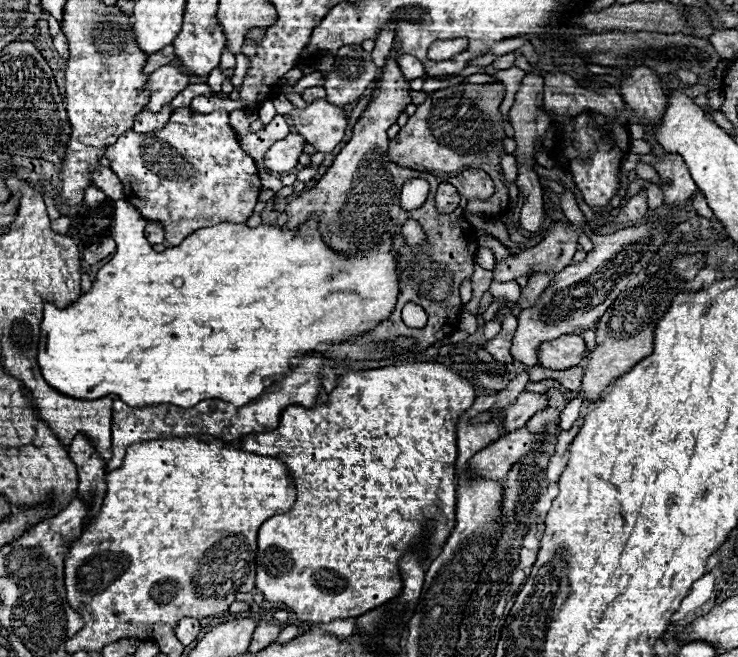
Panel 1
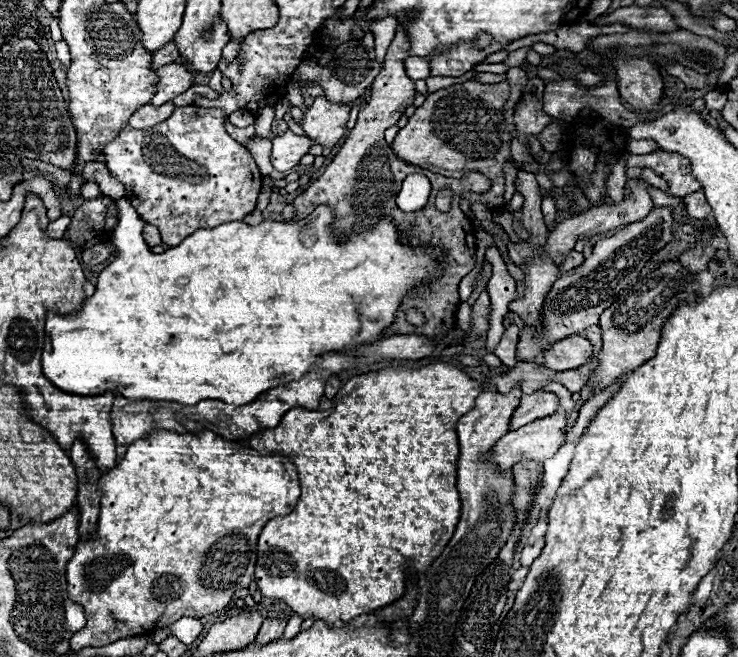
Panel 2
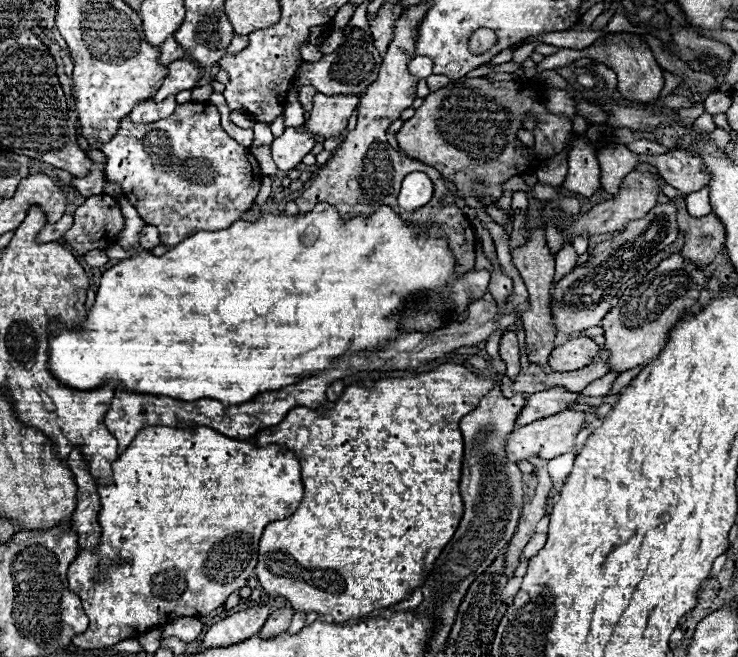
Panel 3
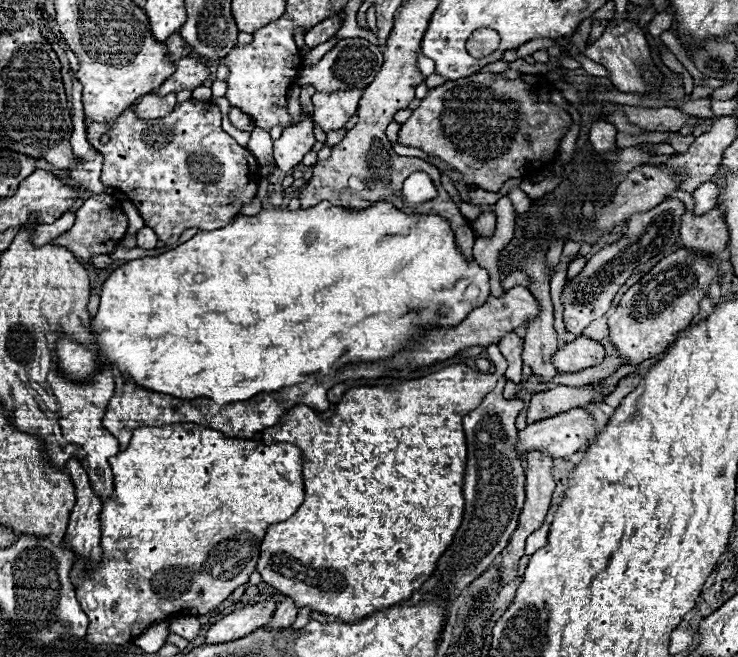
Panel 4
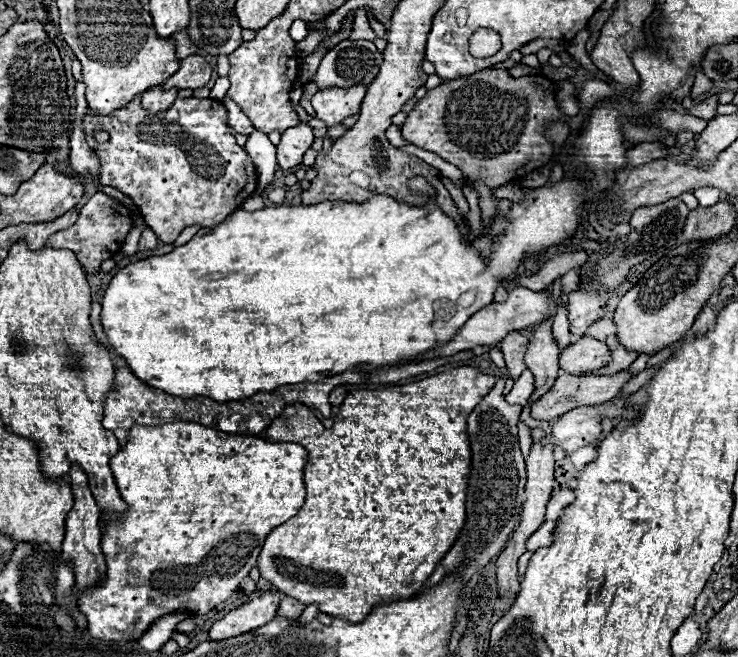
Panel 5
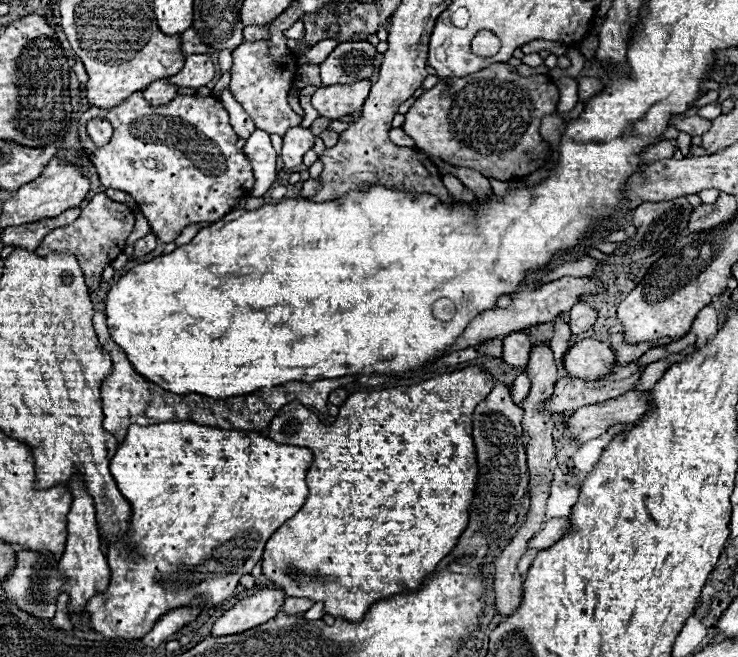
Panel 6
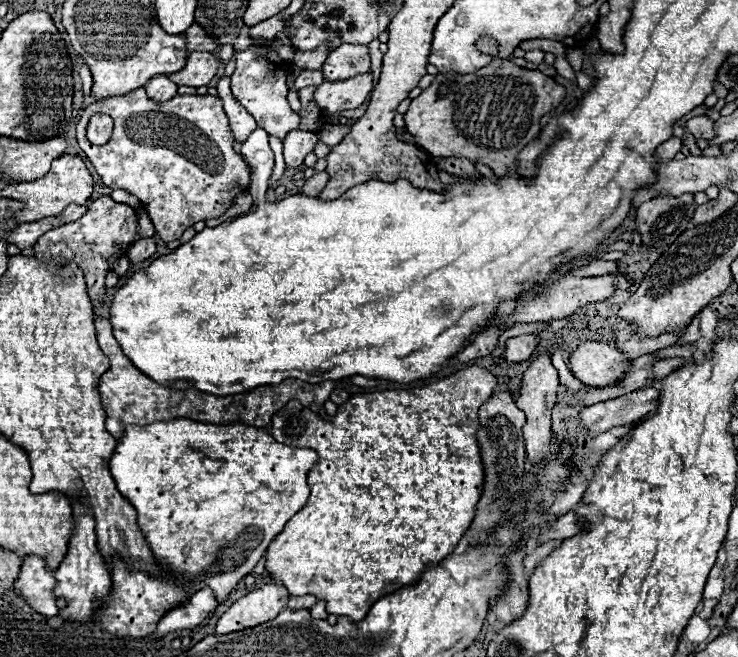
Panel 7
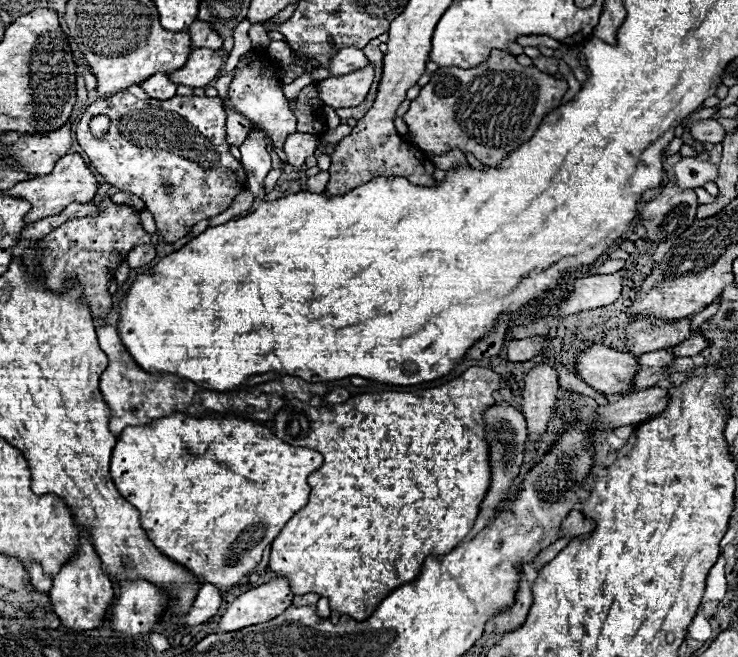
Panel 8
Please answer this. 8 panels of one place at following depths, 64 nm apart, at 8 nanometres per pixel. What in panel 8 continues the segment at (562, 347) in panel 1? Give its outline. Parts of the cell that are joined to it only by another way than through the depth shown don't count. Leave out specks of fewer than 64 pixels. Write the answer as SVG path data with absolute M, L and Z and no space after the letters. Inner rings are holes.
M594 344L580 354L576 370L584 382L604 396L620 398L636 390L634 376L638 372L638 358L628 352Z

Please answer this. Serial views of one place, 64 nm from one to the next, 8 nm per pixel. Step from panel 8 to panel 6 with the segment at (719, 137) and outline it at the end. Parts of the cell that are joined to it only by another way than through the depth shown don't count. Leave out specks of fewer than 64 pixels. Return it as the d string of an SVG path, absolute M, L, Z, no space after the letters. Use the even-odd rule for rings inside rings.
M692 116L692 118L684 118L684 120L680 120L680 118L670 120L670 126L676 126L678 130L688 132L690 136L702 136L704 132L710 130L710 124L712 122L702 118L702 116Z

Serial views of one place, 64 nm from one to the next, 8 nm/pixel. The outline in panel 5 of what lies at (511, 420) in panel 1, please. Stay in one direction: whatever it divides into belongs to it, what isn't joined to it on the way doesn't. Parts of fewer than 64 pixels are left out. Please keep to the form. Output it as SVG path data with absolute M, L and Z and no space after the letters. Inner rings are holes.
M620 370L616 374L608 374L608 376L570 376L570 374L560 374L554 388L542 396L538 402L534 402L532 406L532 416L544 418L544 420L554 420L556 416L562 416L574 408L578 408L578 404L604 404L606 400L612 400L614 396L618 396L618 392L622 392L622 388L628 384L628 380L634 374L630 374L628 370Z

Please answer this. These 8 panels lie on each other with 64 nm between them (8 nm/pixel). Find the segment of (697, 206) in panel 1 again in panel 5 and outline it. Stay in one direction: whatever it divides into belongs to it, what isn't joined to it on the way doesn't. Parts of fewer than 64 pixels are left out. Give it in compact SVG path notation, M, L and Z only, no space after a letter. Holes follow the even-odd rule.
M700 188L698 192L694 192L694 196L698 198L700 206L710 206L720 200L720 190L718 188Z

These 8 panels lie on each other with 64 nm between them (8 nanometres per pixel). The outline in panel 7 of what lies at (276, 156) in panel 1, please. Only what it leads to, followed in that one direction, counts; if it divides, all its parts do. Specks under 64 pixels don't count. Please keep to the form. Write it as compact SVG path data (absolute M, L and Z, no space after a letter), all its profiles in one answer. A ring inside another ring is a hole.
M292 130L284 138L284 160L286 166L298 168L304 164L304 158L314 152L318 142L318 134L314 132L302 132L302 130Z

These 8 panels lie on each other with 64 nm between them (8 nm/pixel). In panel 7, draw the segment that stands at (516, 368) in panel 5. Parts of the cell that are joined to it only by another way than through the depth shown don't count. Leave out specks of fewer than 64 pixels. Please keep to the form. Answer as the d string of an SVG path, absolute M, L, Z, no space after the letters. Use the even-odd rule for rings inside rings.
M524 334L524 336L510 338L506 342L504 358L508 362L524 362L524 360L528 360L536 352L536 346L538 346L538 340L536 340L534 334Z

